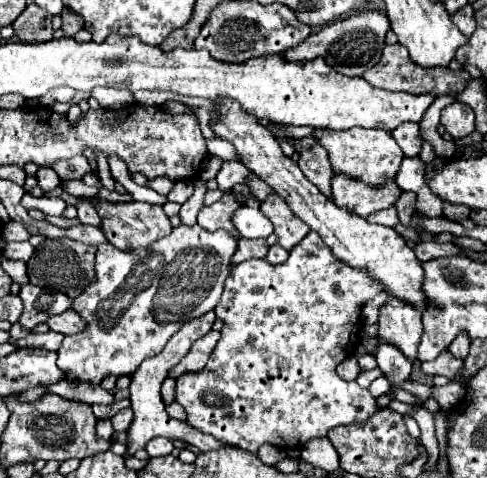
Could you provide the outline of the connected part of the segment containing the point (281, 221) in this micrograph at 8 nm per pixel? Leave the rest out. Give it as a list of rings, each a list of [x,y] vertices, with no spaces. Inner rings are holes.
[[[278,194],[268,196],[260,210],[274,224],[274,234],[278,236],[278,244],[284,250],[292,250],[310,230],[298,216],[294,216],[294,212],[290,212],[288,204]]]

